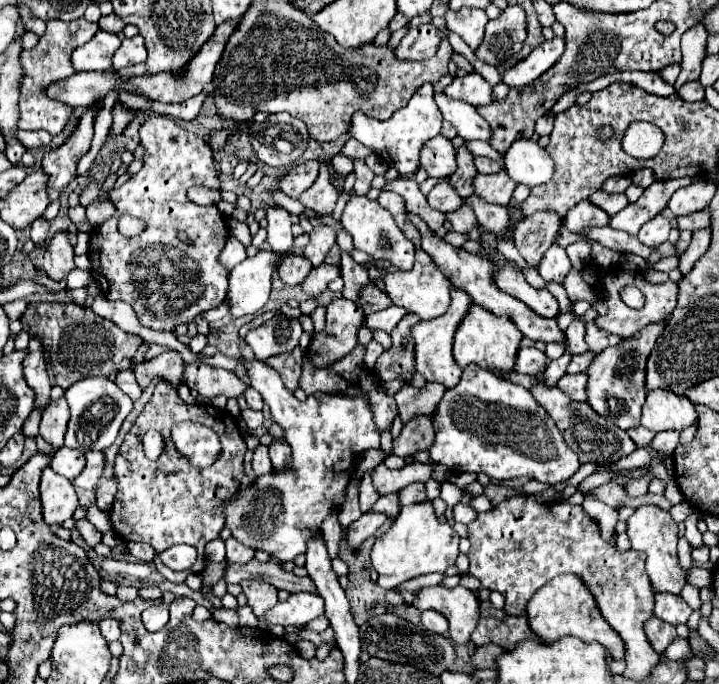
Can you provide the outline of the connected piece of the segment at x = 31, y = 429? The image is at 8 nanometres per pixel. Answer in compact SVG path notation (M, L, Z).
M34 407L34 411L30 413L30 417L28 417L28 419L26 419L26 423L24 423L24 429L22 429L22 433L24 433L24 435L32 437L32 435L36 435L36 433L38 433L38 423L40 423L40 415L42 415L42 411L44 411L44 409Z

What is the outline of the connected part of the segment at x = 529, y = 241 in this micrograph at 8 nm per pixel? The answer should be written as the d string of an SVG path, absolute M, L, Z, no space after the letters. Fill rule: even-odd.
M538 211L516 225L512 233L512 241L530 267L534 269L538 267L542 255L554 243L560 225L562 219L550 211Z

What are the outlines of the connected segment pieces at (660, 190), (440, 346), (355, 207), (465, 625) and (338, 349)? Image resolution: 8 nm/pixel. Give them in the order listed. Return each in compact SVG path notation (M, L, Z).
M682 177L672 181L656 181L648 189L644 189L642 197L634 203L630 203L626 209L622 209L618 215L610 219L610 225L614 229L622 229L626 233L638 233L638 229L652 217L656 217L662 209L666 209L672 193L680 187L692 185L696 179Z
M452 287L450 291L450 307L442 317L430 319L430 321L420 321L412 327L412 335L416 339L416 371L426 379L426 381L434 381L434 383L442 383L446 389L458 385L462 371L456 367L454 357L452 357L452 343L454 343L454 331L458 329L458 323L462 323L462 319L466 317L468 307L472 307L474 301L470 301L470 295L466 295L466 291Z
M352 197L346 203L340 223L352 235L354 249L372 255L372 259L390 261L400 271L410 271L410 267L414 265L414 243L400 231L392 213L384 209L378 201L370 201L366 197Z
M462 585L424 587L416 591L412 605L420 611L434 609L442 613L450 621L450 639L454 639L458 645L470 641L470 633L478 623L478 599Z
M344 297L334 299L328 305L326 329L320 335L312 337L308 347L314 365L324 367L350 353L358 345L358 331L364 321L366 313L358 303Z

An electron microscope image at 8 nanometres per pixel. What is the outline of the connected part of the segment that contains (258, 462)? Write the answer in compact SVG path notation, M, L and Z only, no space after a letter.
M260 445L260 447L254 451L252 469L254 469L256 477L266 475L266 473L270 473L270 471L272 471L272 463L270 463L270 457L268 457L268 447L266 447L266 445Z

